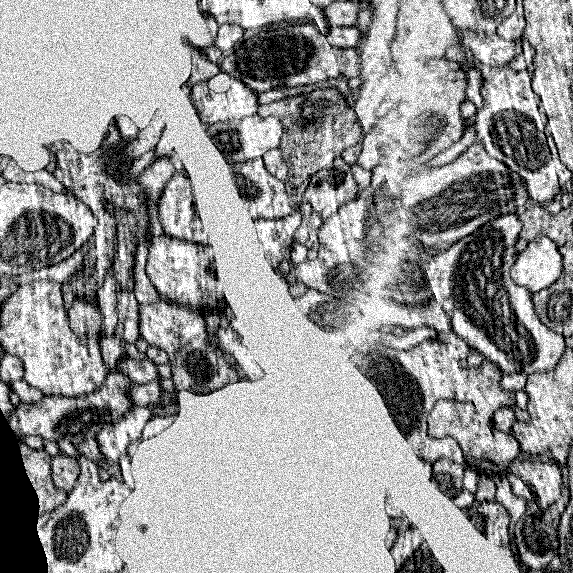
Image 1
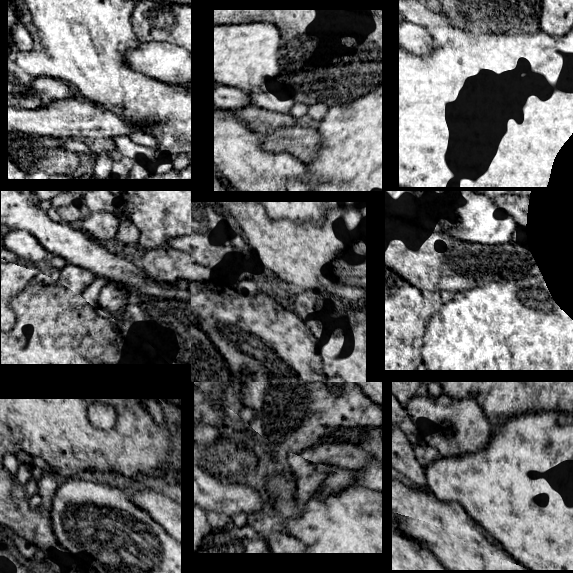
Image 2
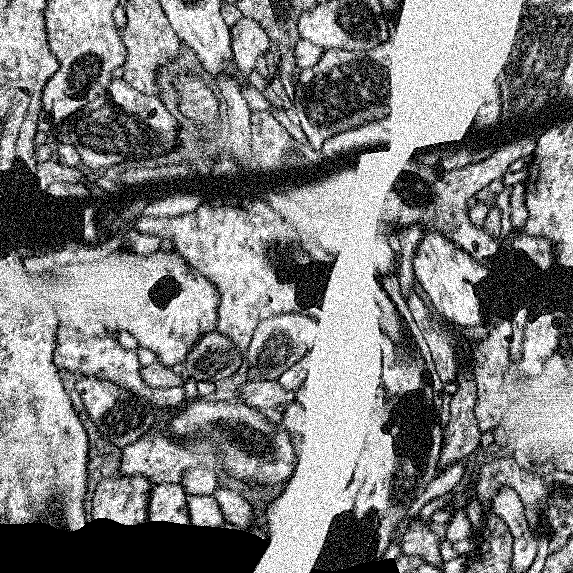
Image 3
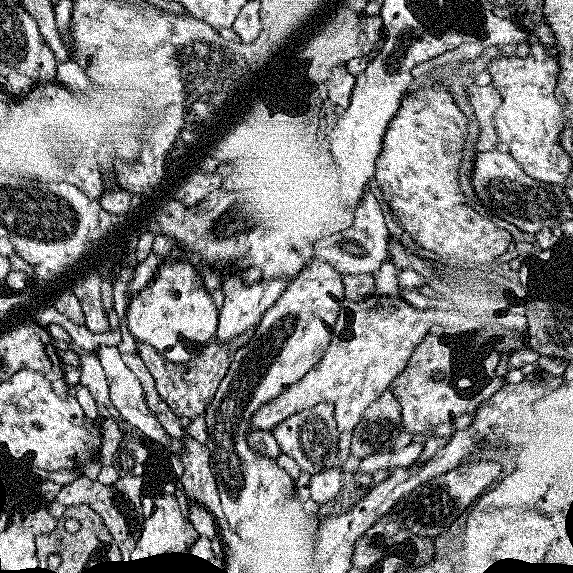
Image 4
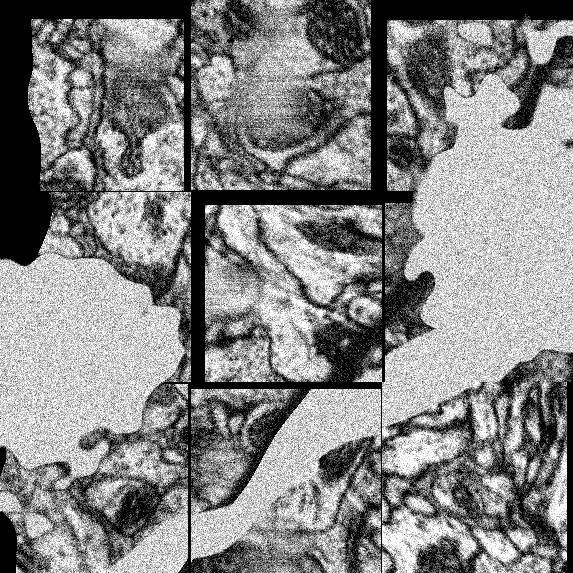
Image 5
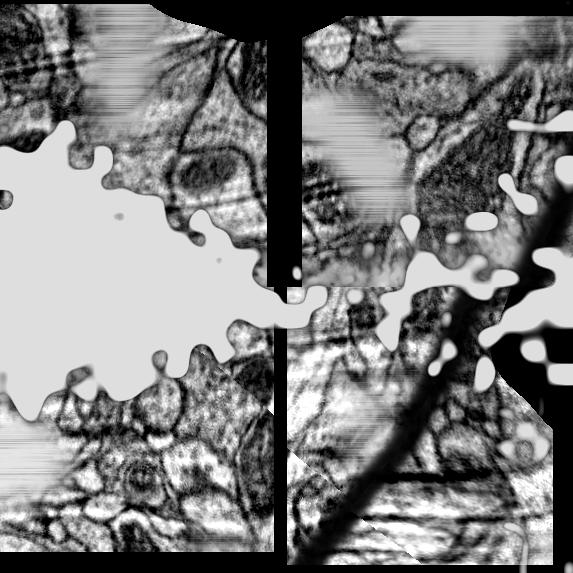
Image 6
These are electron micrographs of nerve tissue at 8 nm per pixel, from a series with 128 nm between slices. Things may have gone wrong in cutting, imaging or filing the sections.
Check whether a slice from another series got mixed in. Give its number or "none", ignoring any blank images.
2

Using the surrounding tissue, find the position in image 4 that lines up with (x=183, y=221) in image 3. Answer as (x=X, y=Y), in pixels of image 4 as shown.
(x=428, y=320)

